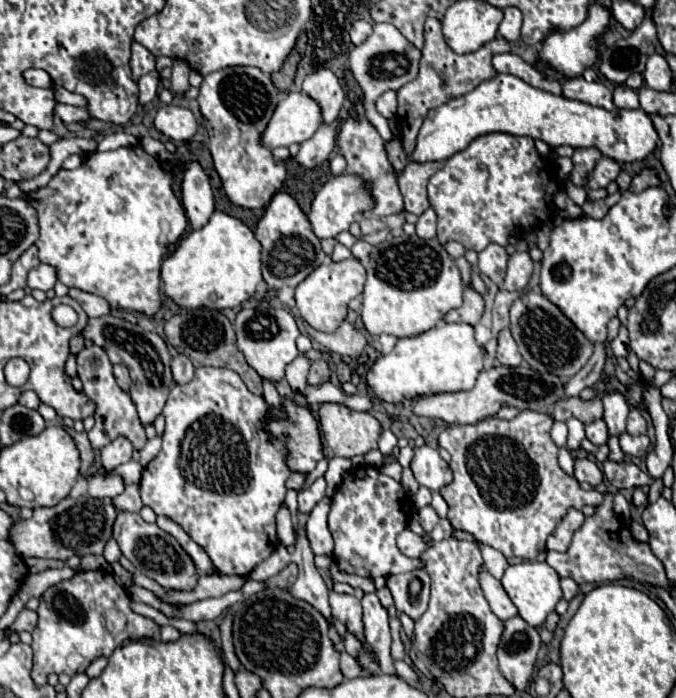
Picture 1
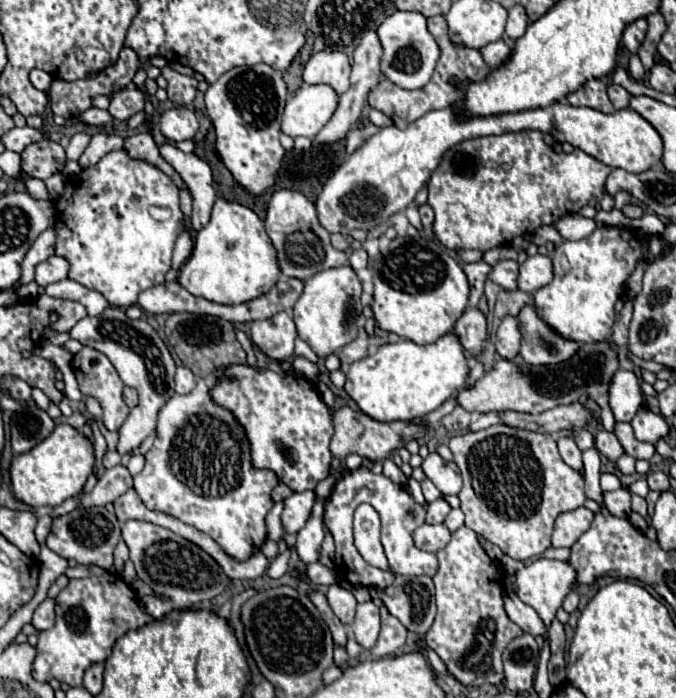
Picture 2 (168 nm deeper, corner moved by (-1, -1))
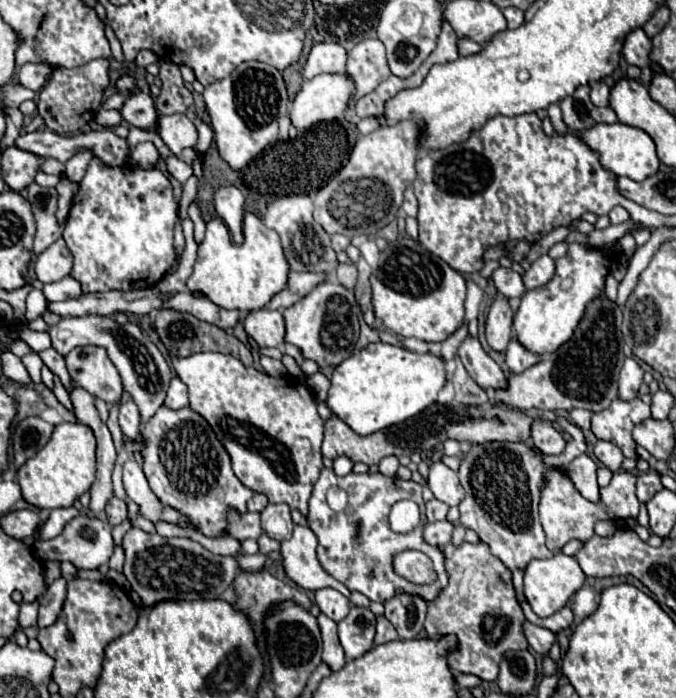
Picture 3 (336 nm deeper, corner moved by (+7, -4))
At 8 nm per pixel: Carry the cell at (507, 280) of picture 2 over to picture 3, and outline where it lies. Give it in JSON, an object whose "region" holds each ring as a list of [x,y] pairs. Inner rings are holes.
{"region":[[[498,268],[492,274],[492,282],[496,286],[496,290],[500,294],[504,294],[506,298],[514,298],[514,296],[522,296],[526,292],[522,278],[518,272],[514,272],[512,268]]]}

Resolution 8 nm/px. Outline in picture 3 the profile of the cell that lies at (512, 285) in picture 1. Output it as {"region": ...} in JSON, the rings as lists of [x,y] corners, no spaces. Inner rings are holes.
{"region":[[[540,256],[532,262],[532,266],[522,274],[522,282],[528,290],[546,284],[554,276],[554,260],[550,256]]]}

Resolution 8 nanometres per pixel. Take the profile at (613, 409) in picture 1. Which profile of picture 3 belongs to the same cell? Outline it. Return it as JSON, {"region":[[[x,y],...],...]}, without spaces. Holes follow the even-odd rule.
{"region":[[[626,358],[624,366],[620,370],[620,380],[618,380],[618,398],[620,400],[634,400],[638,398],[638,388],[642,384],[642,368],[638,366],[636,360]]]}

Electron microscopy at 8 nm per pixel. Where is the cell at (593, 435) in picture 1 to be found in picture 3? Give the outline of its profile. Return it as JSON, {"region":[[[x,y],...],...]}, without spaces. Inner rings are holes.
{"region":[[[598,440],[598,442],[596,442],[594,454],[596,454],[596,458],[598,458],[606,468],[610,468],[612,472],[618,472],[618,470],[620,470],[620,464],[622,464],[622,460],[624,460],[620,448],[614,446],[614,444],[610,444],[610,442],[604,442],[604,440]]]}

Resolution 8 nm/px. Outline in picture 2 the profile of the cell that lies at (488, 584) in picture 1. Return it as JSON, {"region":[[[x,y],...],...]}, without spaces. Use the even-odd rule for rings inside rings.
{"region":[[[508,593],[504,597],[504,607],[506,607],[508,617],[514,623],[518,623],[526,633],[530,633],[534,637],[544,637],[546,635],[546,625],[538,617],[538,613],[530,605],[526,605],[518,597],[514,597],[514,593]]]}

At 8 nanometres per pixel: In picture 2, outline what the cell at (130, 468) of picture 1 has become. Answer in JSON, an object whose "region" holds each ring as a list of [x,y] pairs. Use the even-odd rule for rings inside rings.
{"region":[[[116,465],[112,469],[106,469],[102,479],[96,483],[94,491],[90,495],[80,497],[80,507],[94,507],[94,505],[108,505],[114,499],[118,499],[126,489],[132,487],[132,475],[126,467]]]}

